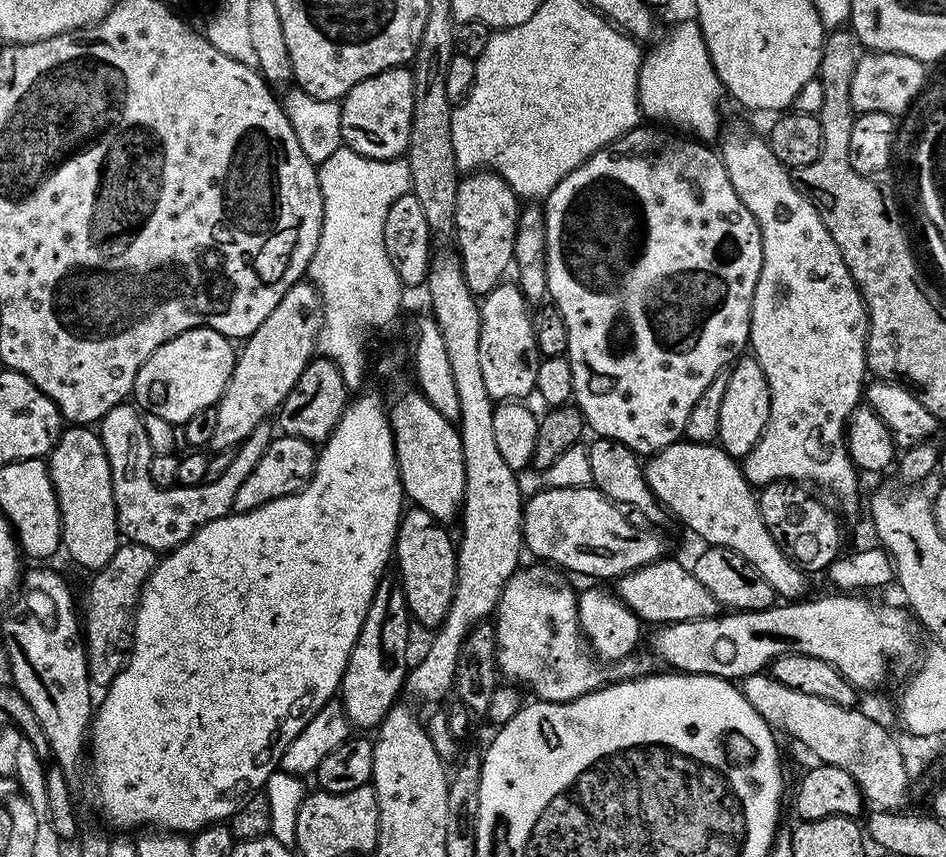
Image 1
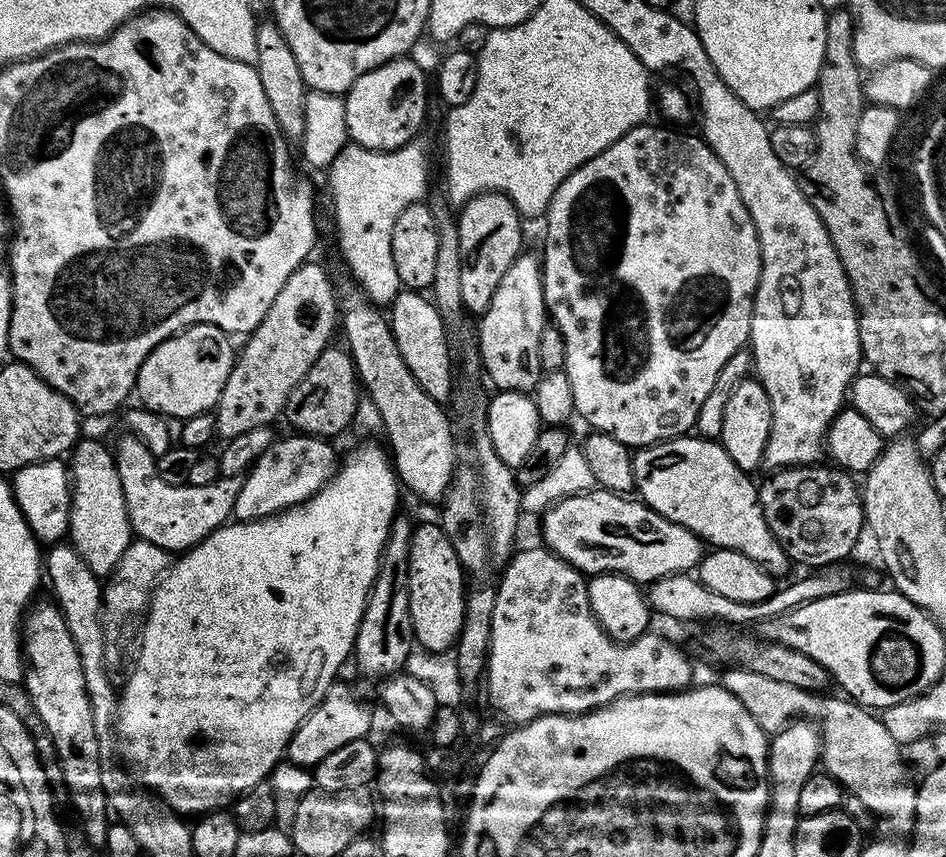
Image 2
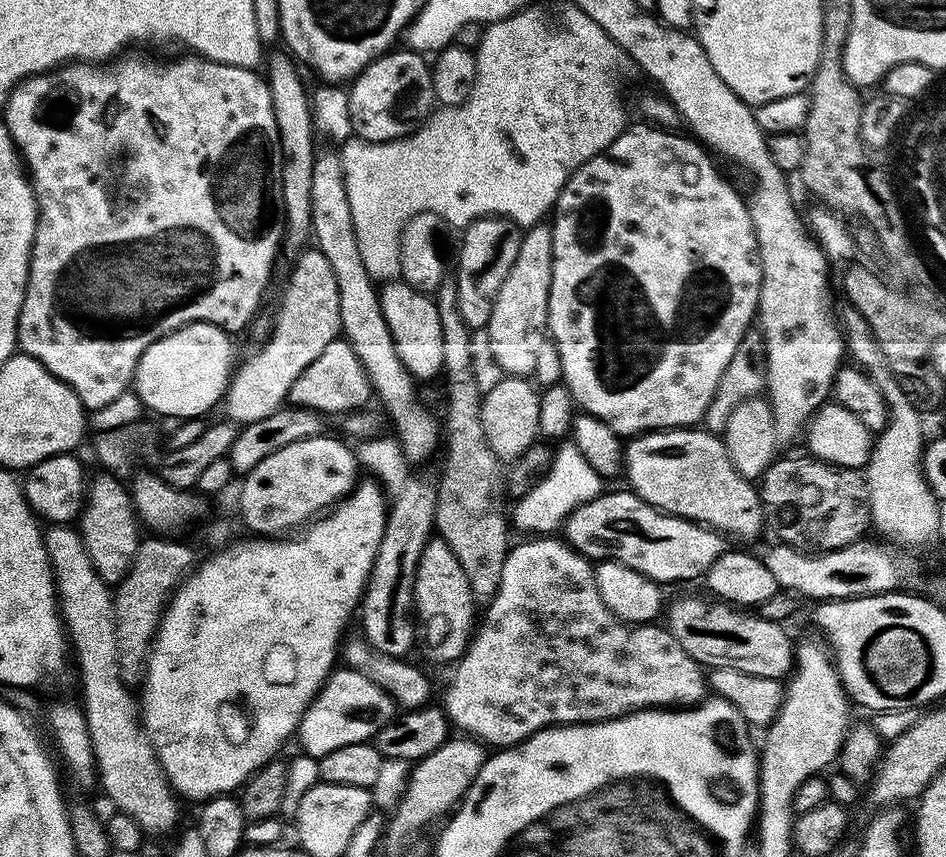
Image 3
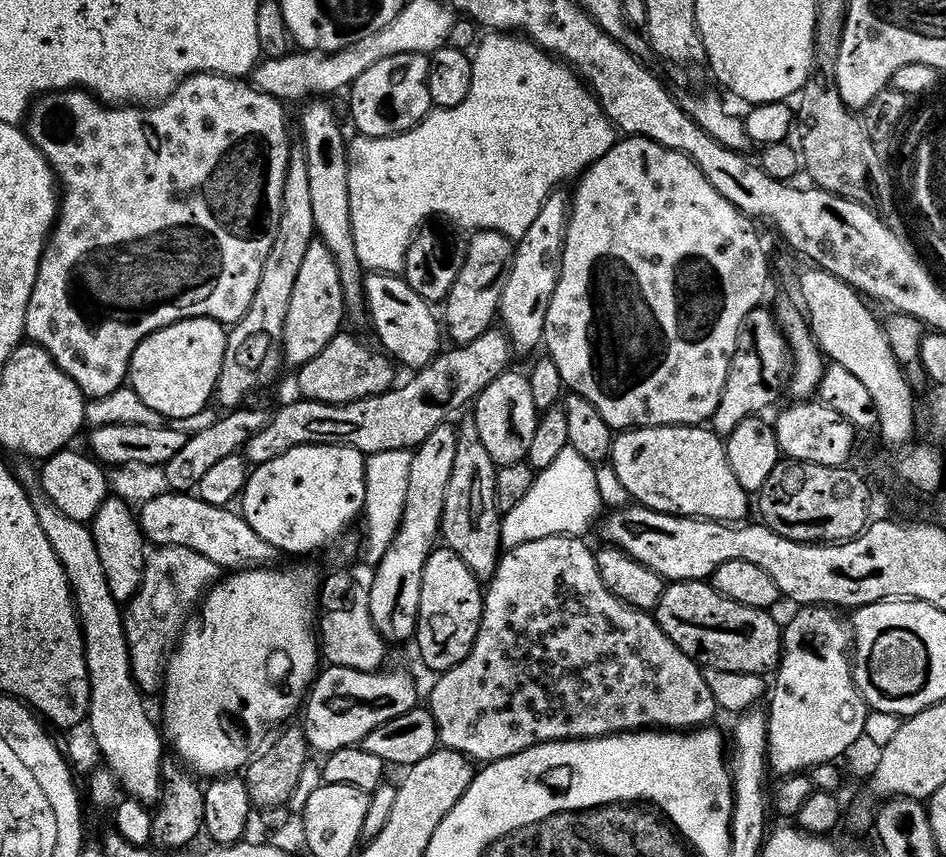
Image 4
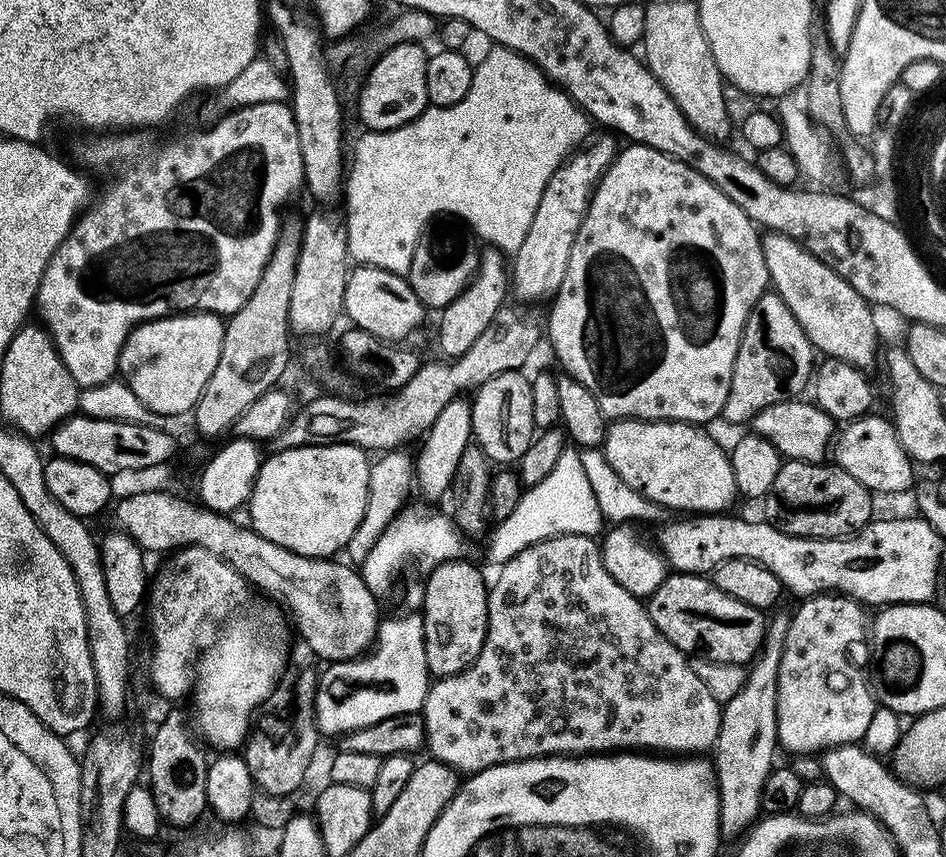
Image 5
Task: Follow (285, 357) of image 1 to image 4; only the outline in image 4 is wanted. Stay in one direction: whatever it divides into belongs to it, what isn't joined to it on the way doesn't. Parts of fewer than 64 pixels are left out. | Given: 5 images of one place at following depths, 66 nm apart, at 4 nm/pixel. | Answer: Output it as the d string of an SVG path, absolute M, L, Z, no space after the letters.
M313 238L310 246L306 249L306 254L302 258L302 267L298 269L298 279L294 282L294 294L290 294L290 310L286 310L286 322L284 323L284 360L292 363L292 366L305 364L330 338L334 338L337 332L341 331L340 324L346 320L346 309L344 306L344 295L342 294L342 282L338 282L338 266L326 250L319 238Z

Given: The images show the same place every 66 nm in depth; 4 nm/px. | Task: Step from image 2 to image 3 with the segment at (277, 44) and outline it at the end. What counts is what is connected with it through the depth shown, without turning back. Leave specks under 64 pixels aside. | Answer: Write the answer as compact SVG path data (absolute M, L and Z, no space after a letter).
M279 51L268 60L266 79L274 106L274 122L278 126L280 139L280 202L284 213L282 252L285 257L288 255L292 258L309 243L312 234L310 174L314 172L318 133L313 124L310 92L309 89L304 89L304 82L300 78L301 69L287 51Z

